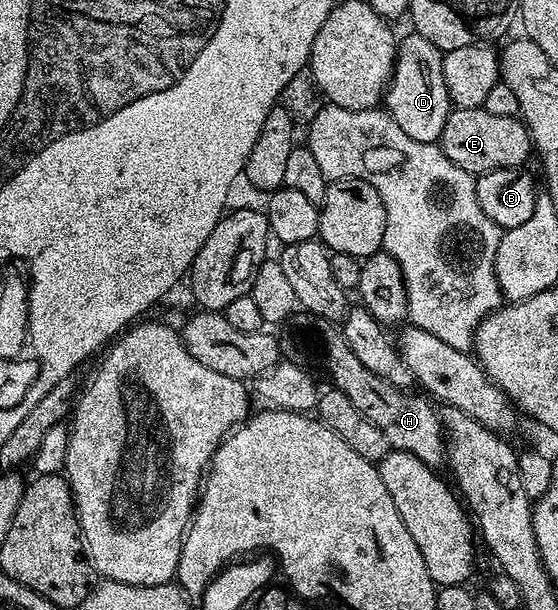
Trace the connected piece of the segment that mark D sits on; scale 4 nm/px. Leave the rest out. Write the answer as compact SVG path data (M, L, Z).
M409 33L397 45L397 60L393 62L393 76L389 78L389 86L385 89L384 110L411 137L411 141L437 143L443 133L443 125L447 125L447 117L451 110L447 85L443 81L442 51L431 41L421 35Z

